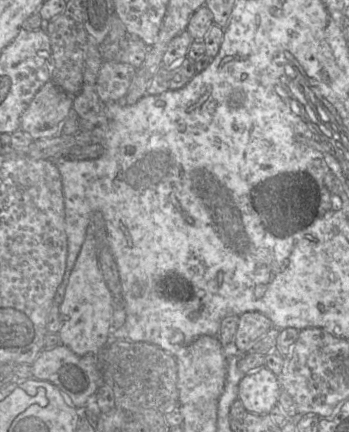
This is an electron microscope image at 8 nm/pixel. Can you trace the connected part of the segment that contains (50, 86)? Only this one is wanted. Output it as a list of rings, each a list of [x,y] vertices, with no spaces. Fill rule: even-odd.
[[[53,81],[46,82],[35,94],[20,118],[20,130],[33,140],[51,138],[59,134],[60,128],[73,110],[73,96],[59,88]]]

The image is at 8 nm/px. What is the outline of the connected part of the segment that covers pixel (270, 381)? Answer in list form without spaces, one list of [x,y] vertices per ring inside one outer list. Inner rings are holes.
[[[263,365],[242,376],[238,385],[238,399],[246,412],[269,414],[278,402],[281,389],[277,376]]]

